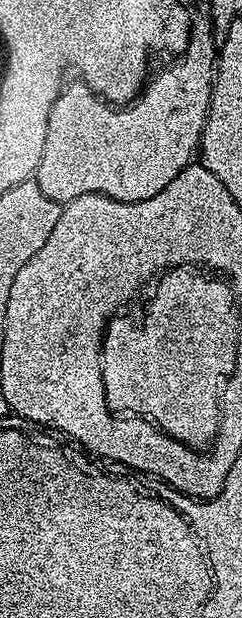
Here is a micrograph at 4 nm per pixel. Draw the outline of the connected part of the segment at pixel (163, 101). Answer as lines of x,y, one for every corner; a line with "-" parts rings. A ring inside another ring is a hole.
194,17
189,28
189,43
183,53
174,57
177,59
169,68
158,74
156,71
142,85
141,93
124,104
110,104
84,81
77,80
70,86
68,83
54,97
53,106
45,120
45,143
35,171
35,181
43,196
62,204
84,194
102,194
116,202
138,202
159,196
159,192
163,192
163,188
167,188
167,184
171,184
171,180
175,180
183,168
191,165
201,145
219,53
215,38
213,42
213,34
215,27
208,17

